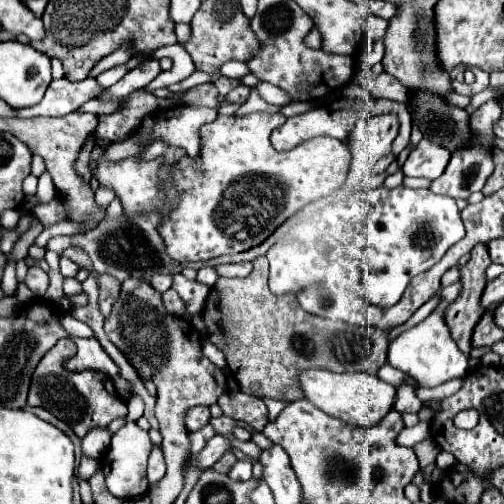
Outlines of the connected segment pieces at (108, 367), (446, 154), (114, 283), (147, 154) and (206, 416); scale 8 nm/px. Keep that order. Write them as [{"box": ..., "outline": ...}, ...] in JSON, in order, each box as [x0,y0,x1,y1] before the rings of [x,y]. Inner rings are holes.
[{"box":[64,337,120,377],"outline":[[[96,337],[90,339],[74,339],[78,353],[64,361],[66,371],[86,371],[86,369],[96,369],[104,371],[110,377],[116,377],[120,373],[118,365],[110,359],[110,355],[102,349]]]},{"box":[402,139,450,179],"outline":[[[422,139],[418,147],[408,155],[406,163],[402,165],[402,173],[406,177],[426,177],[436,179],[444,173],[450,159],[450,151],[440,147],[428,139]]]},{"box":[98,275,120,317],"outline":[[[98,275],[98,285],[100,285],[100,297],[98,297],[98,307],[102,311],[104,317],[108,317],[112,313],[112,305],[116,303],[118,295],[120,295],[120,281],[112,279],[110,275]]]},{"box":[136,141,168,161],"outline":[[[156,141],[156,143],[152,143],[144,153],[140,153],[140,155],[136,155],[136,157],[138,157],[140,161],[152,161],[152,159],[160,157],[166,147],[168,147],[168,145],[166,145],[164,141]]]},{"box":[186,407,210,431],"outline":[[[194,407],[186,413],[186,429],[188,431],[198,431],[200,427],[204,427],[210,421],[210,409],[208,407]]]}]

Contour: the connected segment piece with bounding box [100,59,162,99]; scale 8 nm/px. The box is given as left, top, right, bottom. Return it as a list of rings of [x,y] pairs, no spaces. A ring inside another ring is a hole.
[[[146,59],[142,61],[136,69],[132,69],[130,73],[126,73],[116,85],[112,85],[106,93],[100,95],[100,99],[118,99],[118,97],[128,97],[132,91],[136,89],[144,89],[150,81],[156,79],[156,75],[160,73],[160,65],[158,65],[158,59]]]

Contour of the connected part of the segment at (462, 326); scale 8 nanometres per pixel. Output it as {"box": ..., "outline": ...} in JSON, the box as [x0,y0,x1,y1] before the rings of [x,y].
{"box":[446,243,490,353],"outline":[[[484,243],[476,245],[470,253],[470,261],[460,265],[462,289],[458,299],[446,311],[446,325],[450,327],[452,339],[462,353],[470,353],[470,337],[474,325],[480,321],[484,309],[480,307],[480,295],[486,285],[486,269],[490,265],[490,255]]]}

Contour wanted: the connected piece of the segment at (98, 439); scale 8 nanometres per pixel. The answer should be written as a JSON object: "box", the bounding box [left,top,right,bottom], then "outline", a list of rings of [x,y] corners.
{"box":[82,427,110,457],"outline":[[[106,427],[92,429],[84,439],[82,439],[82,455],[84,457],[100,457],[110,443],[110,435]]]}

